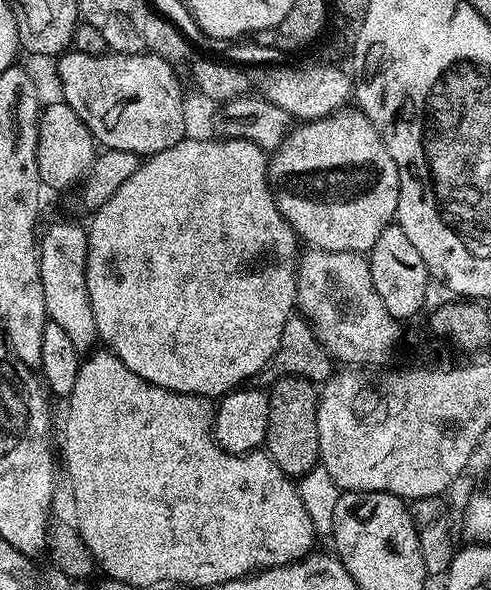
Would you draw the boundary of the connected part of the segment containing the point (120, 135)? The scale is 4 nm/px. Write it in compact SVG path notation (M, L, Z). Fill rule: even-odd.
M67 51L58 61L62 100L77 111L103 149L150 155L165 151L188 136L183 89L170 60L150 51L111 51L101 57Z

